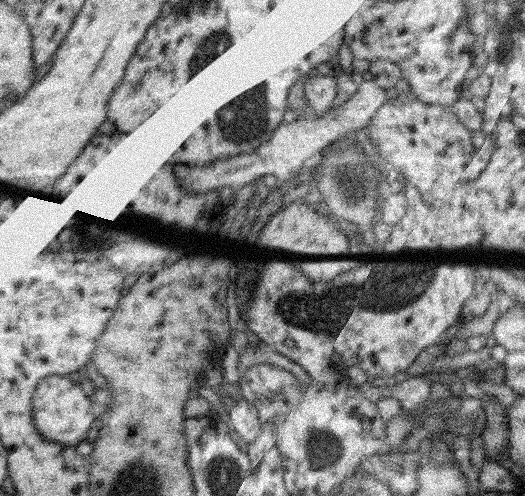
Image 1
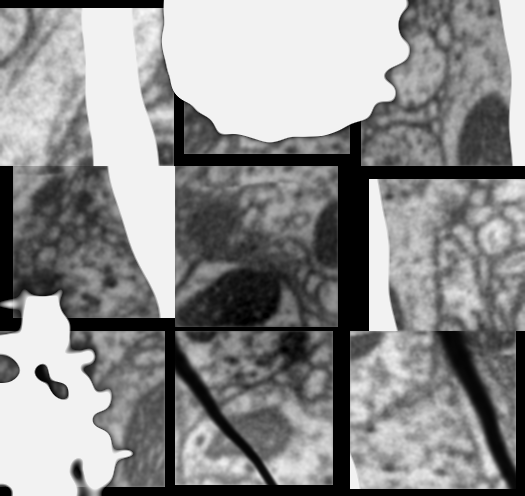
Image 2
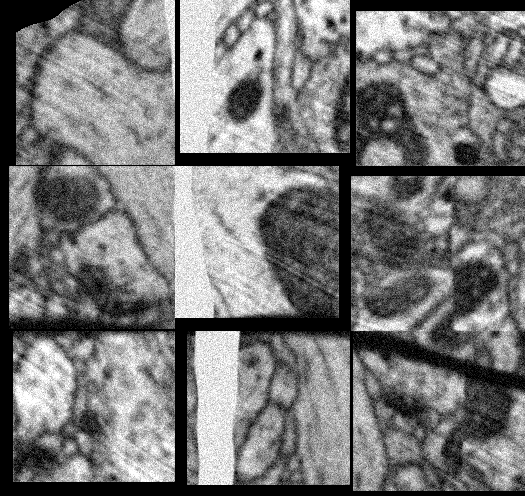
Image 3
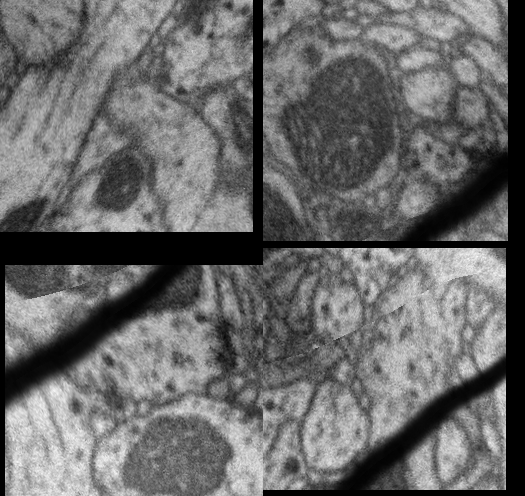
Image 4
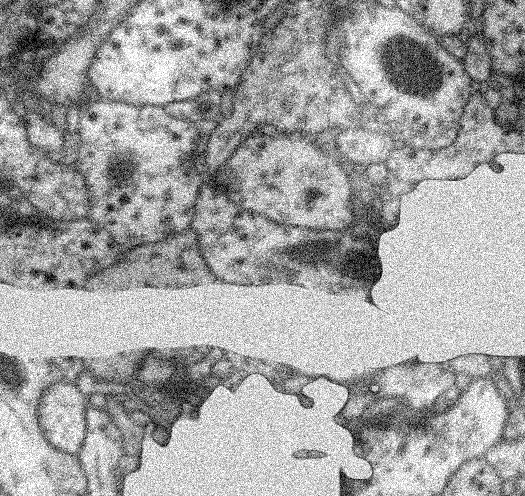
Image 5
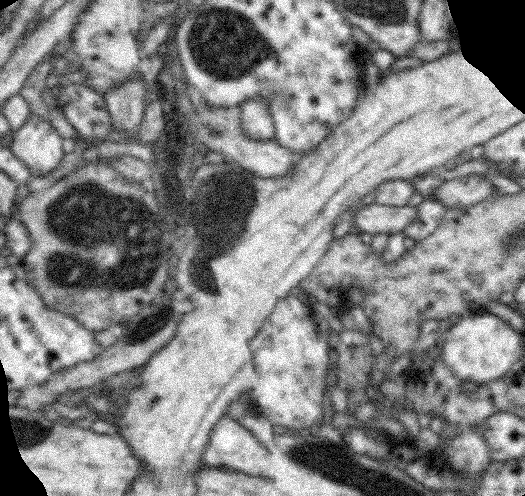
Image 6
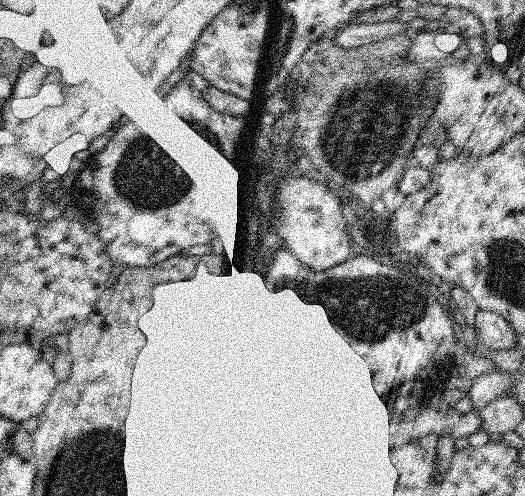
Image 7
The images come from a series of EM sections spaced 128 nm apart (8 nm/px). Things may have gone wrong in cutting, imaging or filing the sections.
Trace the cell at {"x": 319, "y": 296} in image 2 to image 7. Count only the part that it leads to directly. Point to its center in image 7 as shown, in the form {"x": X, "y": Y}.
{"x": 495, "y": 334}

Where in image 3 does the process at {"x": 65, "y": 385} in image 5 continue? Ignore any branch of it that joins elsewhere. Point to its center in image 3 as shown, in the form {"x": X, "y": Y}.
{"x": 41, "y": 393}

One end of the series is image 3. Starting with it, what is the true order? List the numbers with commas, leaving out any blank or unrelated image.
3, 6, 4, 2, 7, 1, 5

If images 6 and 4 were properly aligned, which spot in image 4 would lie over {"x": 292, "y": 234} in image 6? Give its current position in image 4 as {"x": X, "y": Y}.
{"x": 19, "y": 313}

